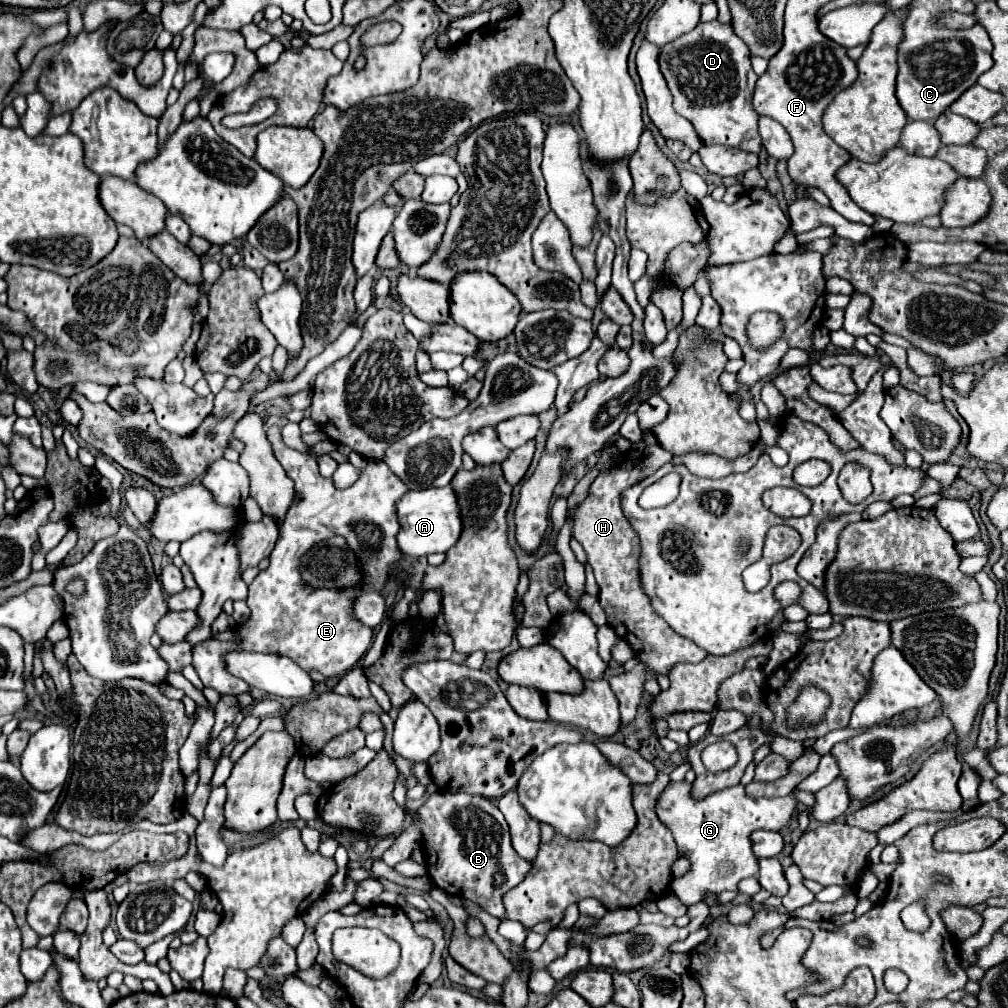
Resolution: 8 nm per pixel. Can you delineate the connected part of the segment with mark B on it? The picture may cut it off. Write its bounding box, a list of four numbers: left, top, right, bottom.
[414,792,530,920]

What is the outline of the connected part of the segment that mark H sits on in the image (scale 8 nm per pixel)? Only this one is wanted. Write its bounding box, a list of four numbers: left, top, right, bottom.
[572,454,708,724]

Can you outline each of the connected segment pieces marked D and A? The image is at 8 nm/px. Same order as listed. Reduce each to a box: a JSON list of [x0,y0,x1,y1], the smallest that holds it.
[[658,20,762,152],[396,486,460,558]]

